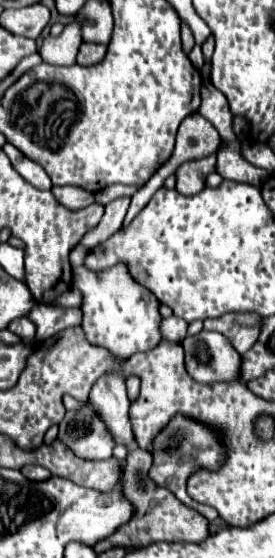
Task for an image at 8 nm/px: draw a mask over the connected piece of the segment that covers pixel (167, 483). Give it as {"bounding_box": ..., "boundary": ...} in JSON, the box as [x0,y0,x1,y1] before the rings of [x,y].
{"bounding_box":[148,417,224,521],"boundary":[[[174,417],[168,427],[164,429],[168,431],[168,443],[164,441],[164,445],[168,445],[166,449],[158,447],[158,451],[154,453],[154,463],[148,471],[148,477],[158,485],[158,487],[168,487],[184,505],[196,509],[198,513],[202,513],[208,521],[216,519],[218,513],[208,507],[208,505],[198,505],[188,493],[186,493],[186,479],[190,477],[190,473],[198,467],[208,467],[208,469],[218,469],[220,467],[220,461],[222,461],[222,455],[224,455],[224,447],[222,447],[222,441],[218,439],[218,435],[214,431],[210,431],[208,427],[202,427],[198,425],[196,421],[192,419],[186,419],[186,417]]]}

